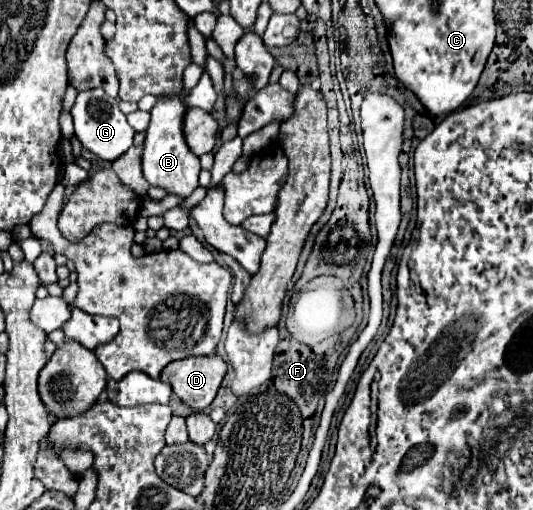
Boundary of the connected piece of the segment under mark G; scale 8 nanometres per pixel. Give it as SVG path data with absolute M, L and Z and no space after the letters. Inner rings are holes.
M90 89L78 93L76 103L72 107L72 117L74 117L74 131L80 143L94 155L98 155L102 161L116 161L122 153L126 153L132 147L132 137L136 131L128 125L126 115L118 109L116 99L108 97L102 89Z

